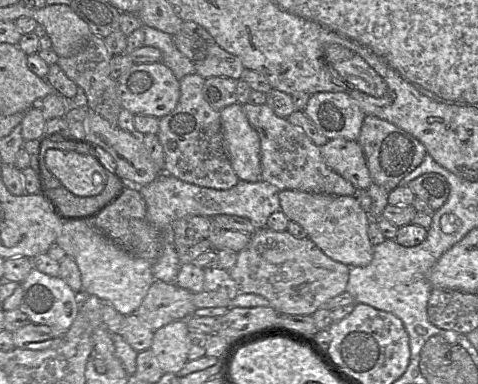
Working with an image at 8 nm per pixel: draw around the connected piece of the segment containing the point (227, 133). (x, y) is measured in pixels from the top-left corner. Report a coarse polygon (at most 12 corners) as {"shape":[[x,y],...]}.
{"shape":[[243,106],[219,111],[225,153],[240,180],[262,181],[260,138]]}

